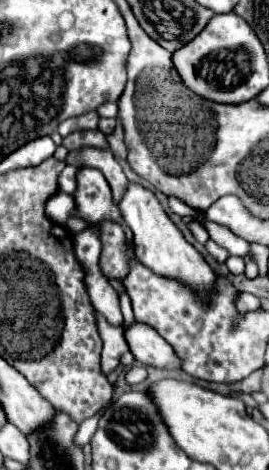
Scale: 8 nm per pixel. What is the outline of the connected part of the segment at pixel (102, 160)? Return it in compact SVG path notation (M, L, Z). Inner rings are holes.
M80 147L80 149L74 149L68 153L66 163L74 165L74 167L90 165L90 167L101 170L111 187L114 202L116 204L120 202L126 190L128 179L116 159L112 157L110 149Z

